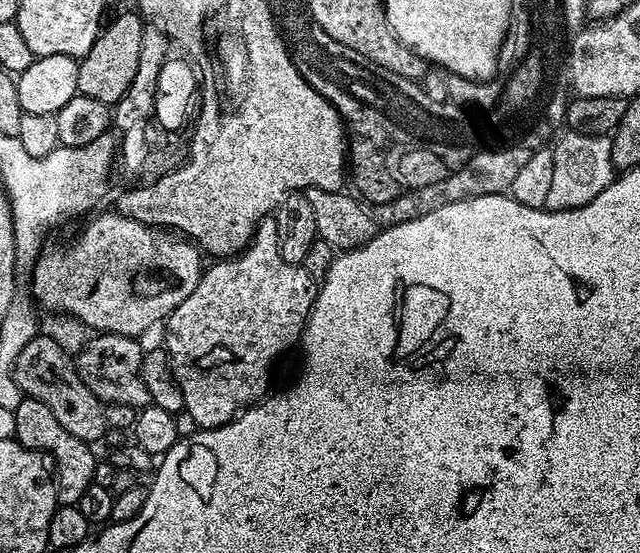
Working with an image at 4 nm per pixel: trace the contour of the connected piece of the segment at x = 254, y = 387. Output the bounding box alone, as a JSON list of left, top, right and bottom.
[164,214,316,429]

